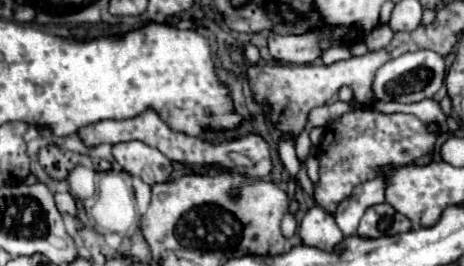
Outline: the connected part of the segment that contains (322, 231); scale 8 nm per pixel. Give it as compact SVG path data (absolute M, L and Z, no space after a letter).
M314 206L302 218L300 238L302 238L302 242L306 246L314 246L314 248L322 248L322 250L332 250L344 238L344 234L336 226L332 214L328 214L322 208Z

